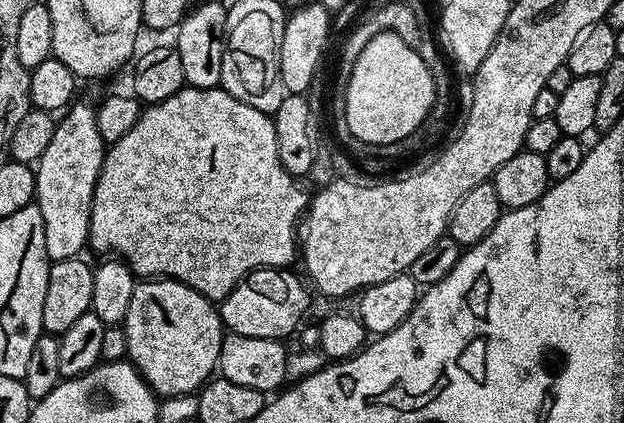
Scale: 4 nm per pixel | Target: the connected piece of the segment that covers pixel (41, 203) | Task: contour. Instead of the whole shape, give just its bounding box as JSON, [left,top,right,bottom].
[34,105,106,261]

